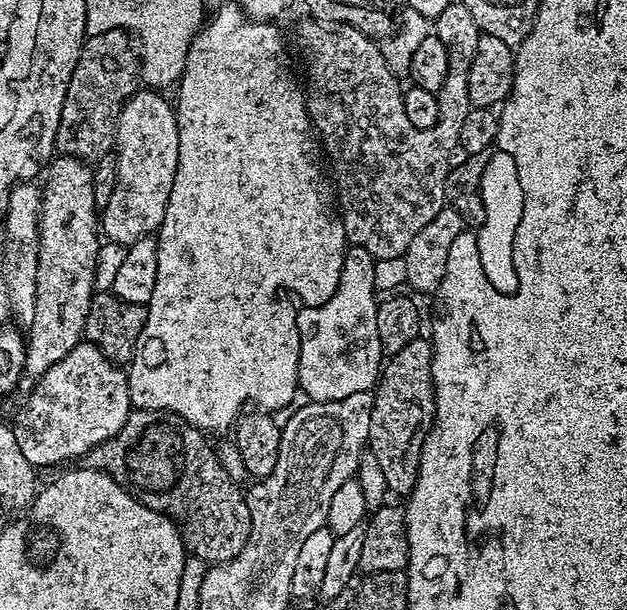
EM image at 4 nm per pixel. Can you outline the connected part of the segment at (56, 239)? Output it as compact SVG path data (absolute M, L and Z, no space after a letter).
M58 155L45 166L46 185L42 190L42 214L38 220L38 268L34 273L36 295L34 296L34 316L28 323L30 333L26 343L26 372L20 382L21 388L33 390L35 384L72 347L83 344L85 320L89 303L95 295L94 276L100 244L100 207L92 195L93 168L85 160L75 156Z

